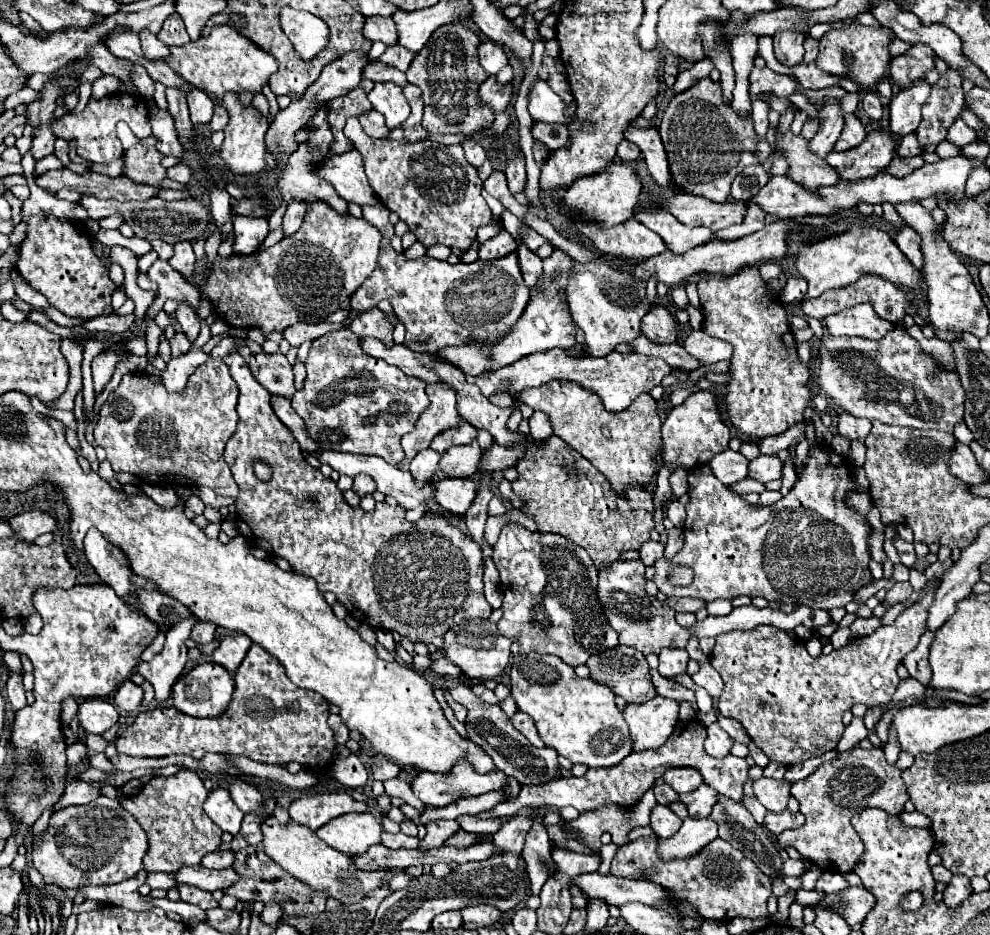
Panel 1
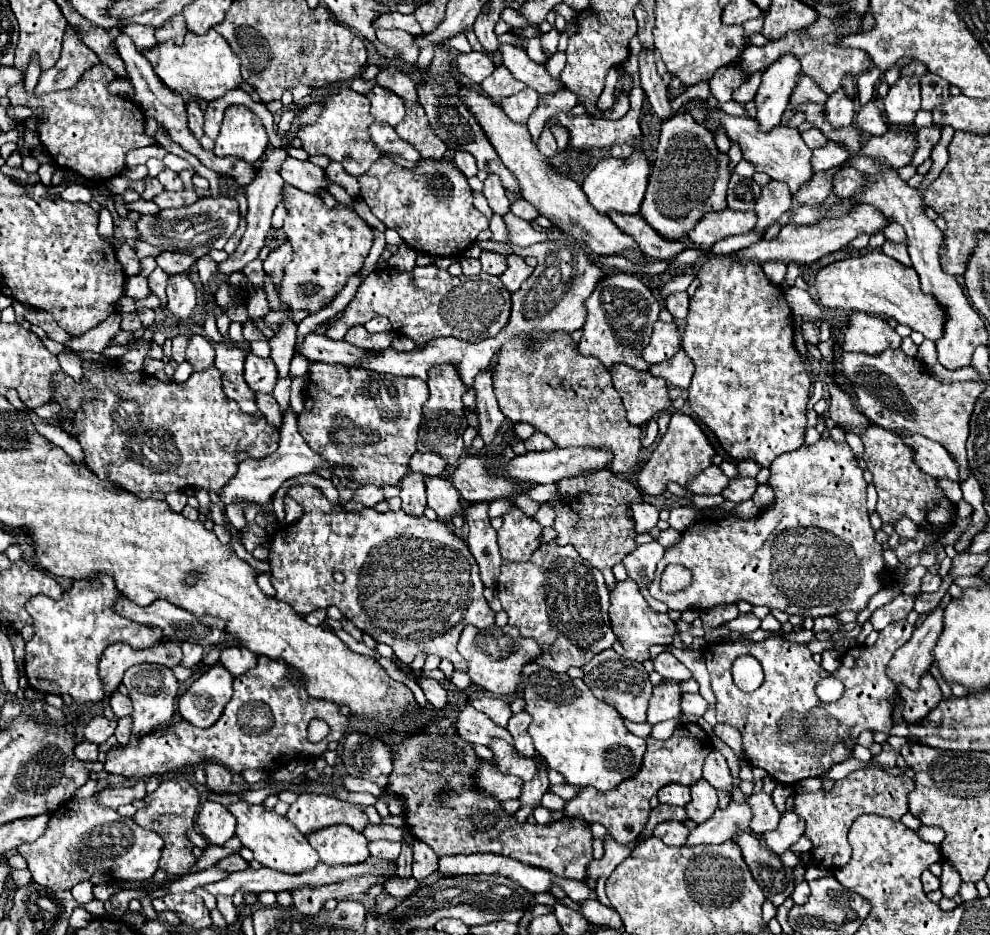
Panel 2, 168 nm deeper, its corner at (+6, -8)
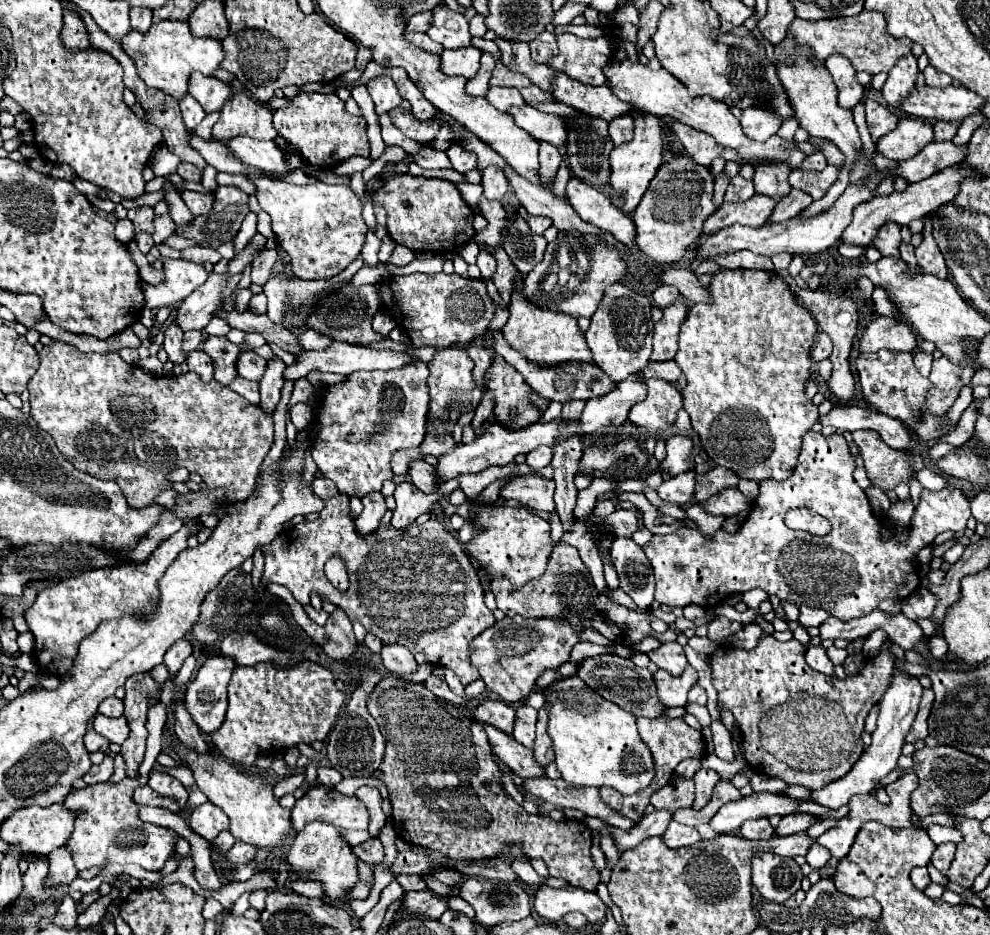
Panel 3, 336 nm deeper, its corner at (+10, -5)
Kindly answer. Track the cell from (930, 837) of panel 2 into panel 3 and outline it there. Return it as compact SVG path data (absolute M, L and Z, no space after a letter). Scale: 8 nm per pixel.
M931 825L931 827L927 827L927 833L929 833L929 837L933 839L935 845L941 845L943 841L959 843L961 837L963 837L959 829L949 829L949 827L941 827L941 825Z

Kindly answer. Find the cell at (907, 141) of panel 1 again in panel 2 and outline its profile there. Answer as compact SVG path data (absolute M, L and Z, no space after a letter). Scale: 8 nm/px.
M933 126L933 128L917 128L915 132L915 138L917 138L917 150L911 158L911 164L913 166L919 166L923 164L929 156L931 156L931 148L935 146L935 142L939 140L939 126Z

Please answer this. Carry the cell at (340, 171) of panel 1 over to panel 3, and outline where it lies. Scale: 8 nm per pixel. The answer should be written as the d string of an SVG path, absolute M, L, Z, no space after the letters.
M243 135L243 137L231 139L225 145L245 165L251 165L251 167L257 167L263 171L277 171L281 175L287 173L283 151L273 141L255 141L255 139L249 139Z

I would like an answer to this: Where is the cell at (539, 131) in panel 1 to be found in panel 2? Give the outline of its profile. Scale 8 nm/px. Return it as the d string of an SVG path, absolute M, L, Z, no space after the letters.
M549 128L543 130L543 134L541 134L539 142L537 142L537 150L539 150L543 156L553 156L553 154L557 152L557 142L555 142L555 138L553 138L553 134L551 134Z

